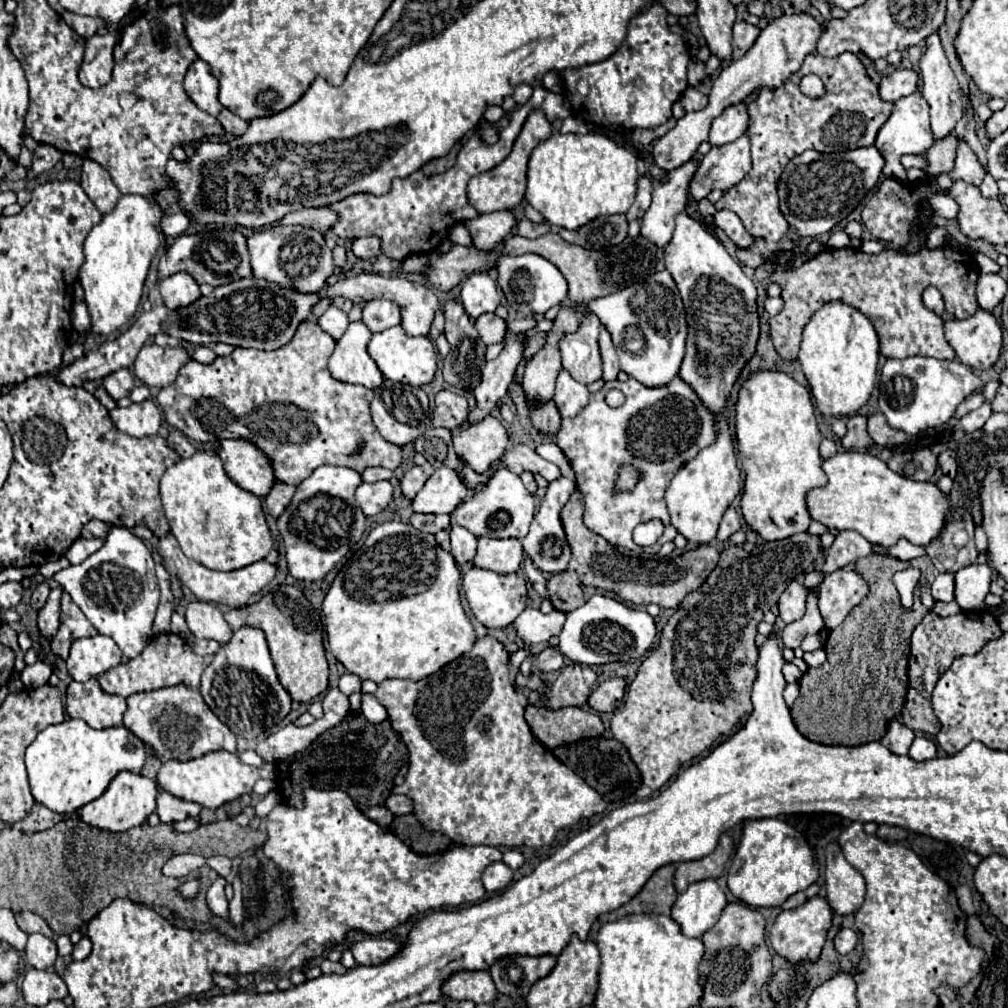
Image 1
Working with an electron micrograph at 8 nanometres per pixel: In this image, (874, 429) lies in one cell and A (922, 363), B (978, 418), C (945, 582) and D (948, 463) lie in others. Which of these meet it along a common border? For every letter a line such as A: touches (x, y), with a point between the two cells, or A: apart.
A: touches (892, 426)
B: apart
C: apart
D: apart

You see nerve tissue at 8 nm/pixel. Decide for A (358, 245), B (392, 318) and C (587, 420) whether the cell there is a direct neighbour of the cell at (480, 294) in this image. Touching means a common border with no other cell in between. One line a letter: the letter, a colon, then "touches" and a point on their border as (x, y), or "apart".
A: apart
B: apart
C: apart

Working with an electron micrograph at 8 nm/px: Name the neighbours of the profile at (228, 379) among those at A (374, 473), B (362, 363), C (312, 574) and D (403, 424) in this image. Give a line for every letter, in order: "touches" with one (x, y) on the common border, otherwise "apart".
A: touches (379, 466)
B: touches (341, 380)
C: touches (329, 464)
D: touches (375, 425)

